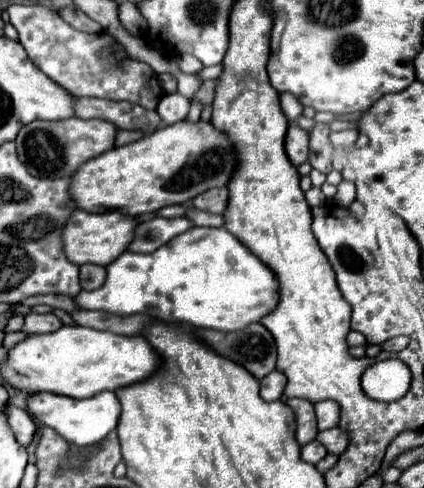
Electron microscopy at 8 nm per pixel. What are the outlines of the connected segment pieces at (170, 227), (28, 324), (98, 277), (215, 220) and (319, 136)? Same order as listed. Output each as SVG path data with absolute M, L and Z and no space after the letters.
M154 218L150 222L142 222L136 228L136 236L128 250L132 252L154 252L174 236L190 230L194 226L188 218Z
M26 314L26 322L22 326L22 332L34 334L34 332L54 332L62 326L62 322L54 314Z
M84 264L80 266L80 284L82 290L96 290L106 280L106 268L98 264Z
M196 208L192 212L188 212L186 216L192 218L196 222L196 226L224 226L224 216L202 212L202 210L196 210Z
M314 124L310 134L310 164L312 168L328 174L332 170L332 144L330 144L330 128L326 124Z

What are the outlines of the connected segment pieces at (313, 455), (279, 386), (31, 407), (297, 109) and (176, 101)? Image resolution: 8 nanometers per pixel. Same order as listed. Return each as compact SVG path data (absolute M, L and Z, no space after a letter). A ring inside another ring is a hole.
M312 440L310 444L300 448L300 456L302 456L302 460L306 460L310 464L316 464L326 456L326 448L318 440Z
M272 370L268 376L260 380L260 396L268 402L278 400L284 392L284 386L286 386L286 376L280 370Z
M100 392L84 400L74 400L74 398L56 396L56 394L38 394L36 398L28 396L26 412L38 422L42 422L44 426L54 428L68 444L84 448L100 442L116 428L118 416L120 416L120 404L114 392Z
M288 92L280 94L280 106L282 106L288 120L294 120L294 118L298 118L302 114L302 104L298 102L296 96L292 96Z
M164 94L158 102L156 112L160 114L164 124L176 124L188 116L190 100L184 98L182 94Z

